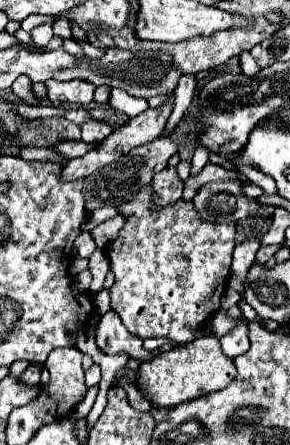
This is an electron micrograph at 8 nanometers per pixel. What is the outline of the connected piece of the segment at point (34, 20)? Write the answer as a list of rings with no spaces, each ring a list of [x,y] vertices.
[[[28,16],[24,22],[22,22],[22,28],[26,30],[26,32],[30,32],[30,30],[34,30],[36,26],[40,26],[40,24],[54,24],[58,18],[54,18],[54,16]]]

